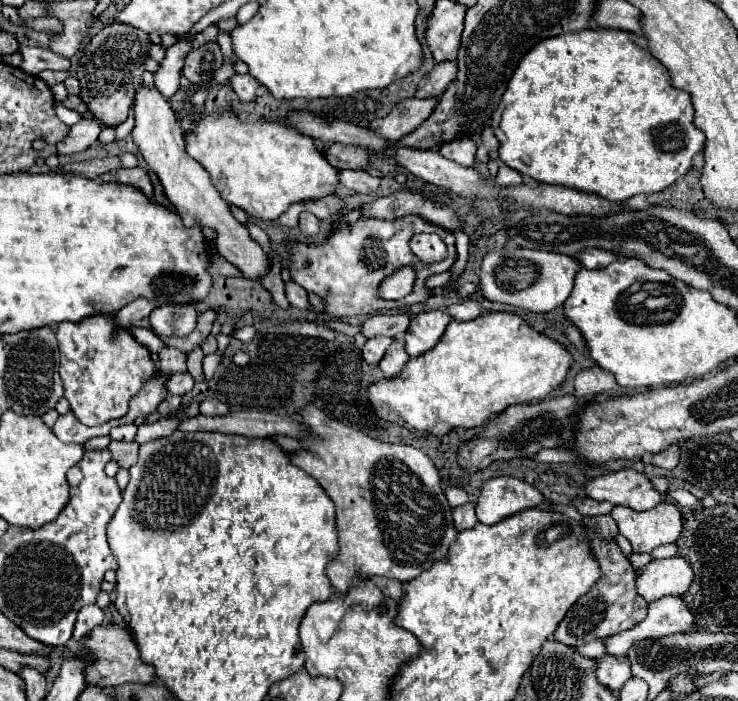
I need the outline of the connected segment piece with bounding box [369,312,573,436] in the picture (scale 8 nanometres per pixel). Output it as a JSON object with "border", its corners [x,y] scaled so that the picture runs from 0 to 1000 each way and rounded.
{"border":[[[663,445],[636,459],[611,456],[606,474],[600,476],[600,485],[584,502],[557,511],[551,516],[551,525],[546,528],[546,536],[503,548],[500,571],[508,579],[508,585],[538,588],[541,596],[562,613],[587,616],[598,622],[619,608],[652,608],[663,596],[679,591],[684,582],[695,576],[714,576],[720,571],[741,568],[766,545],[774,519],[776,508],[771,505],[771,499],[763,491],[747,485],[741,476],[720,468],[706,448]]]}

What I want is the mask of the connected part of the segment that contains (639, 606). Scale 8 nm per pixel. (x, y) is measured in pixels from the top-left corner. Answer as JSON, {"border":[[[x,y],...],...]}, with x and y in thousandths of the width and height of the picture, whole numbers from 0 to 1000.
{"border":[[[801,762],[801,782],[814,805],[814,825],[795,847],[790,847],[768,873],[757,896],[752,899],[752,913],[768,922],[787,922],[804,910],[825,910],[839,902],[847,902],[874,884],[877,879],[877,859],[871,850],[863,847],[860,825],[863,816],[858,813],[855,802],[844,793],[836,773],[814,773],[806,762]]]}

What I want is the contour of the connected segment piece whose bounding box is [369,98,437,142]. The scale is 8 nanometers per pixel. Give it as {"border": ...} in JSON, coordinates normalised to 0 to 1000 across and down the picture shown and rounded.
{"border":[[[551,140],[551,143],[543,143],[543,148],[538,148],[527,160],[527,165],[522,165],[516,171],[505,171],[500,177],[500,183],[530,203],[533,200],[538,203],[549,191],[560,188],[573,171],[579,171],[581,160],[587,160],[589,151],[592,151],[589,140],[579,140],[579,143]]]}

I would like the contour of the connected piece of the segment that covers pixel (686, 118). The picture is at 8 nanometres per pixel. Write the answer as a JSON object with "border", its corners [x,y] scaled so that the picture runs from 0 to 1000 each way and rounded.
{"border":[[[795,40],[787,46],[774,46],[763,51],[749,51],[736,57],[736,63],[728,63],[709,86],[703,88],[701,100],[695,103],[692,120],[687,123],[687,131],[682,134],[682,163],[679,171],[668,177],[671,194],[676,197],[676,225],[695,243],[738,262],[757,262],[768,265],[785,274],[795,277],[809,277],[825,288],[847,288],[850,282],[860,277],[882,277],[893,274],[909,262],[915,262],[923,251],[934,245],[939,237],[939,225],[955,214],[955,194],[939,180],[939,148],[936,137],[925,128],[912,126],[909,120],[909,106],[904,97],[890,100],[890,86],[879,71],[877,54],[866,49],[852,49],[847,43],[825,43],[825,40]]]}

